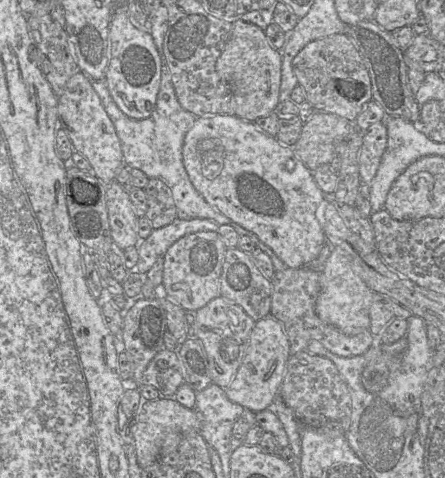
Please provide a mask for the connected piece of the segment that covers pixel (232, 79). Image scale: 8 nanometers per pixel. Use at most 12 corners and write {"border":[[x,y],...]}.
{"border":[[238,17],[215,65],[233,115],[278,110],[281,52]]}

